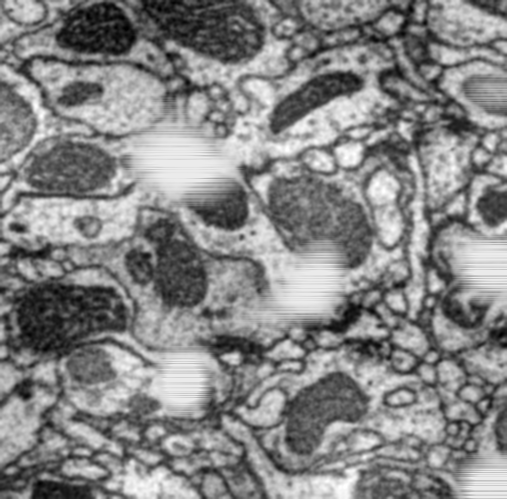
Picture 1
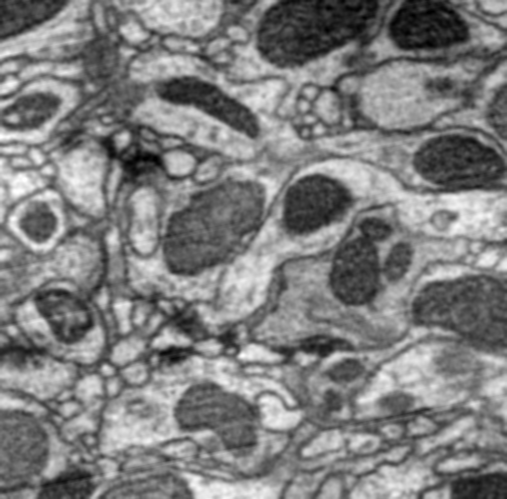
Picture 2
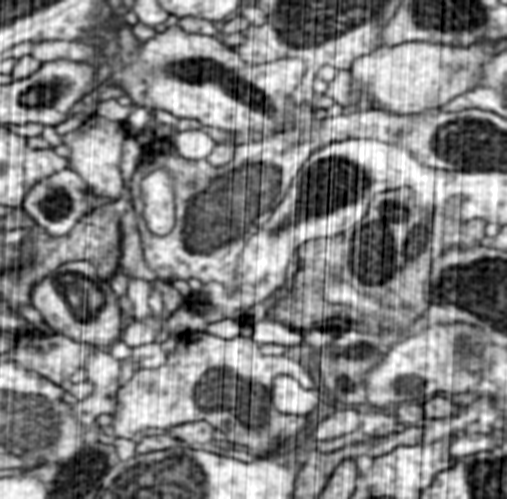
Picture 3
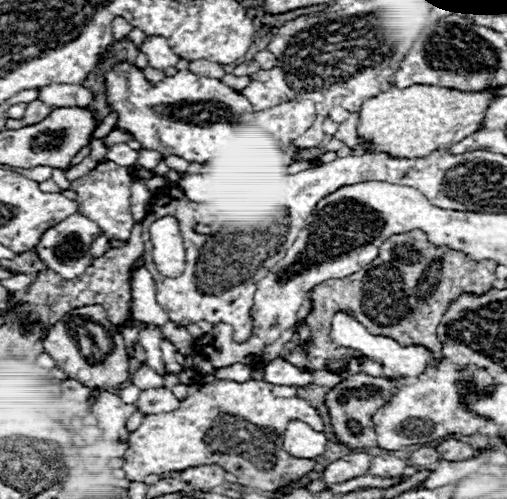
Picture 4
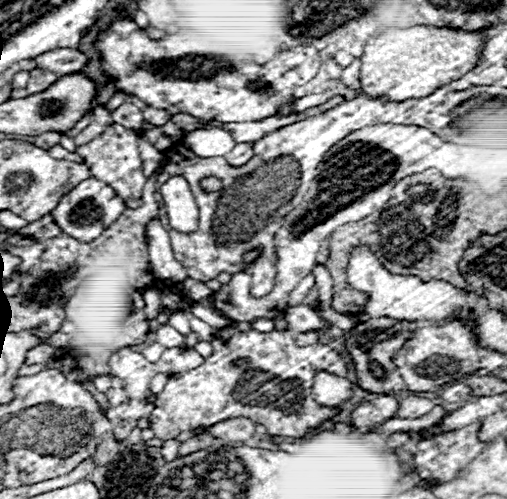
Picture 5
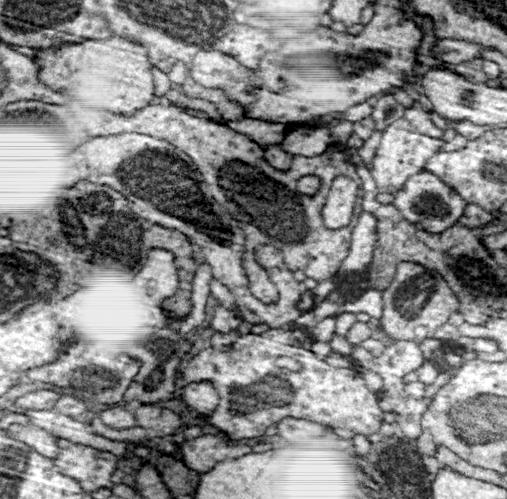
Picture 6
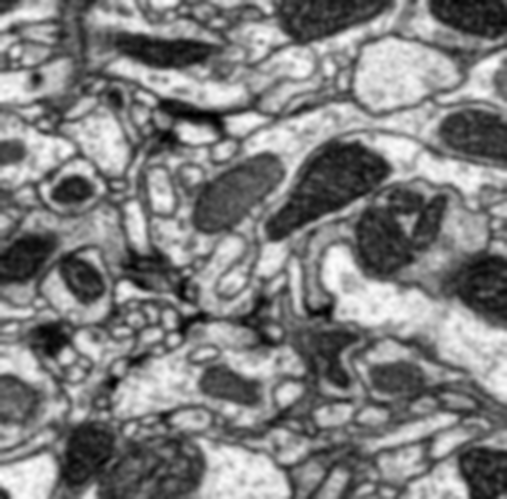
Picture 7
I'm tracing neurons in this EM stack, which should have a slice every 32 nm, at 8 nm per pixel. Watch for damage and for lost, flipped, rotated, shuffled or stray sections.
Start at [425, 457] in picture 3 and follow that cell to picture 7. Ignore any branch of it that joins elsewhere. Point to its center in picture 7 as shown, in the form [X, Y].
[398, 466]

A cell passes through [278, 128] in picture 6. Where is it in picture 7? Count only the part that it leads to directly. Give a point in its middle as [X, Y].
[237, 126]

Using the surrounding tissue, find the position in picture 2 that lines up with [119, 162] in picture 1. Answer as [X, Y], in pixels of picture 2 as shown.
[410, 158]

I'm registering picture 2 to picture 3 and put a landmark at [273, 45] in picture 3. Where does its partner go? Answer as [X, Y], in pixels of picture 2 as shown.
[257, 64]

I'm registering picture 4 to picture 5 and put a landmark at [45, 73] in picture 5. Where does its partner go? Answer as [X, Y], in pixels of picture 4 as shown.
[41, 106]

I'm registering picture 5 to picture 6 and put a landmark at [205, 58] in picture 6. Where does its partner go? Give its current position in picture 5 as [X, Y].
[305, 54]

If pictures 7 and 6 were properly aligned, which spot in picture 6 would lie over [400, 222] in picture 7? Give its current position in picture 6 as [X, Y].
[100, 224]

